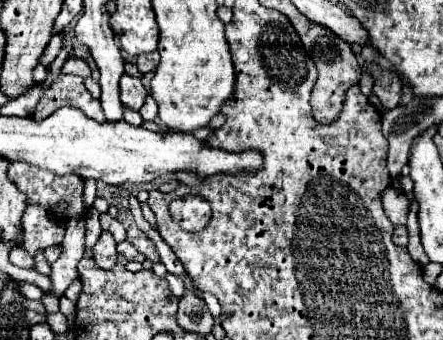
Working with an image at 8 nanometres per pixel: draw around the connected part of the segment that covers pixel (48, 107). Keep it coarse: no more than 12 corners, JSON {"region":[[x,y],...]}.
{"region":[[61,73],[41,95],[32,117],[43,119],[63,105],[105,121],[99,99],[83,77]]}

